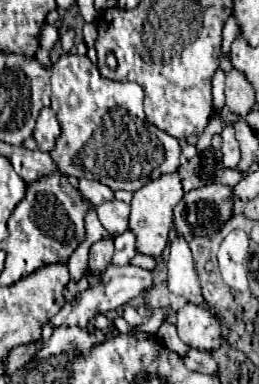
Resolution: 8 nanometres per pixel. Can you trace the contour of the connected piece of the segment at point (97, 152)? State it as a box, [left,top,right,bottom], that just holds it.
[51,54,181,192]

